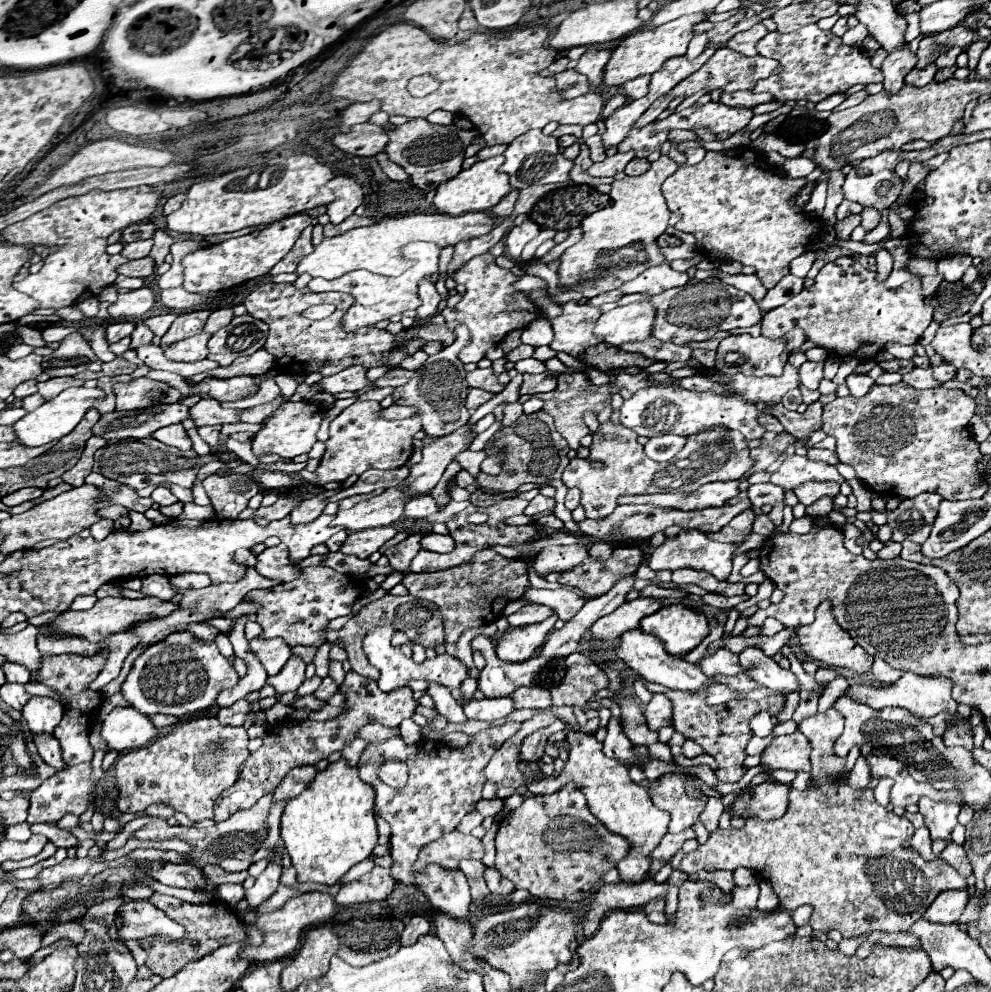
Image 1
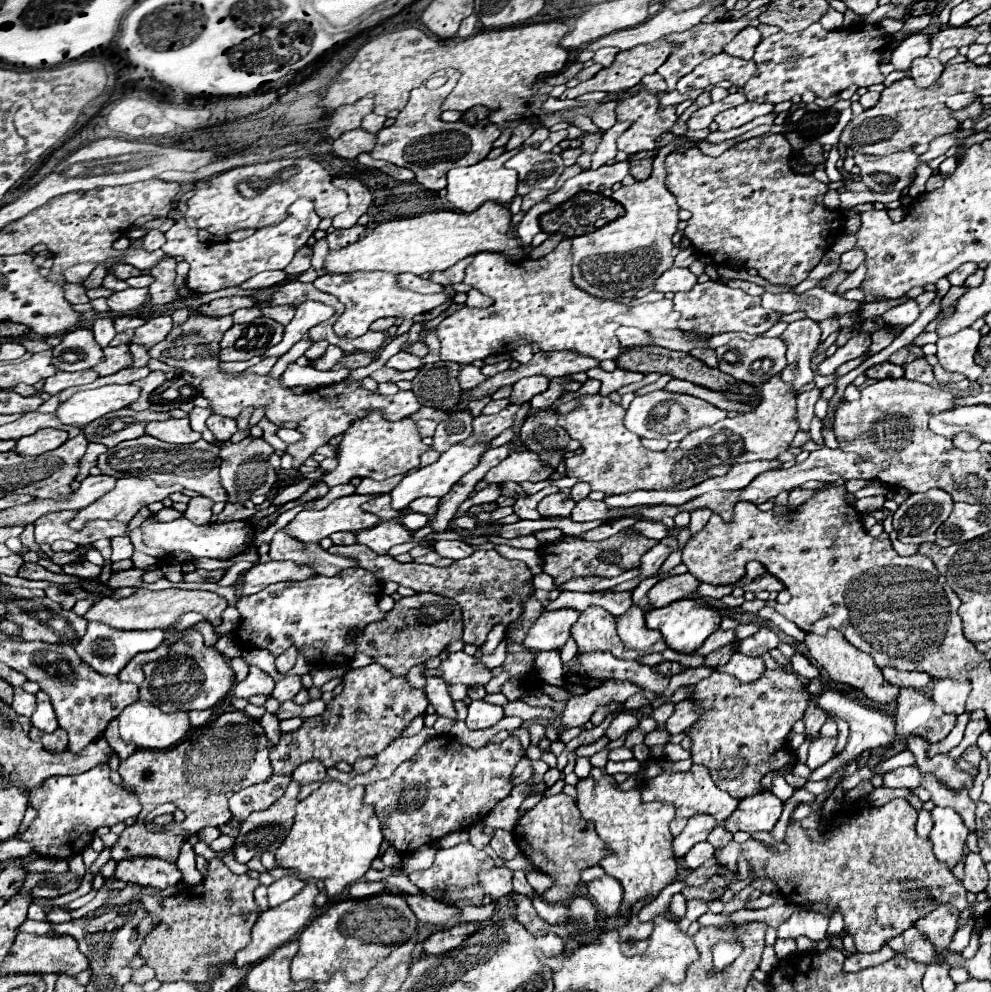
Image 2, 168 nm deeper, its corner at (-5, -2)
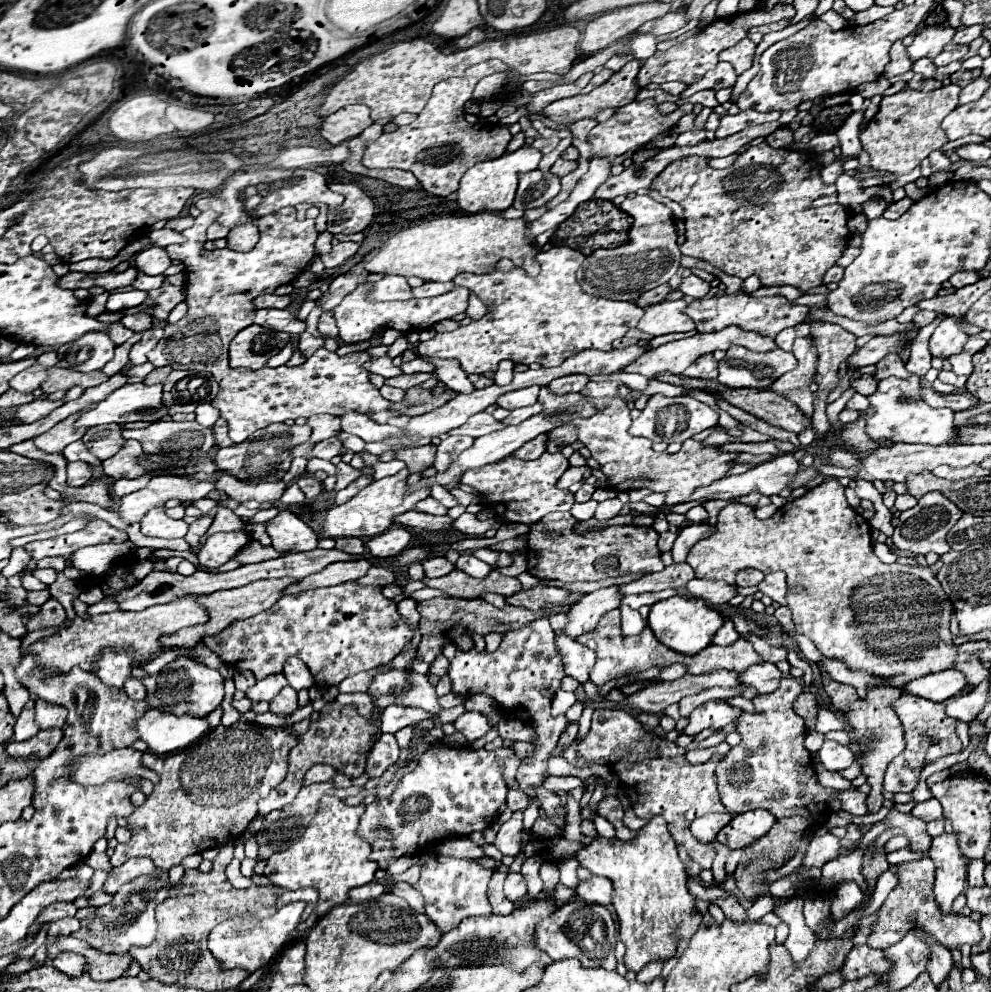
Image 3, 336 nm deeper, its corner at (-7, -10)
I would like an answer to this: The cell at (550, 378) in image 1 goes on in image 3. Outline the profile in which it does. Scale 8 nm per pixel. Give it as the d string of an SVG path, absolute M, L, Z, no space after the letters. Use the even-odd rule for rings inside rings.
M530 386L530 388L512 390L512 392L504 394L504 396L500 396L496 404L498 404L500 408L506 408L506 410L526 408L526 406L532 406L532 404L536 404L538 392L540 392L540 386Z

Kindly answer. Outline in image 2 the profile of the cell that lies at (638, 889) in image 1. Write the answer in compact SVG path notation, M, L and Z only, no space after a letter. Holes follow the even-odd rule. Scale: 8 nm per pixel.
M604 874L604 876L588 882L586 892L590 894L590 898L594 898L598 910L604 916L618 914L618 908L622 902L622 886L620 886L620 882L616 882L616 878Z

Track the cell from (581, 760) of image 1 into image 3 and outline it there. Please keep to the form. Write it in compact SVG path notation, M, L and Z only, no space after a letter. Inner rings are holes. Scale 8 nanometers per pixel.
M660 814L650 818L632 840L596 836L576 858L592 874L606 876L614 884L612 906L618 916L620 940L626 946L624 964L628 970L638 972L652 960L672 958L678 940L690 938L698 930L702 914L694 914L696 900L688 892L684 864Z

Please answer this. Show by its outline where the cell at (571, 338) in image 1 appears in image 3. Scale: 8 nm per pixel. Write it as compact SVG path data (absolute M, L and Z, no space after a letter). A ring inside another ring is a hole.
M556 246L546 252L540 252L536 258L540 262L538 276L528 276L522 268L514 266L510 260L500 260L498 266L486 274L458 274L454 278L456 286L466 286L470 292L474 292L488 306L488 314L480 320L470 322L468 326L458 326L454 332L436 334L428 342L420 342L418 354L430 358L454 358L468 374L496 372L502 360L512 360L514 364L538 362L542 366L558 366L568 356L586 348L610 350L612 342L622 338L642 318L644 310L632 302L618 302L618 300L590 296L580 288L580 284L576 282L576 270L584 260L584 254L580 250L572 250L568 246Z

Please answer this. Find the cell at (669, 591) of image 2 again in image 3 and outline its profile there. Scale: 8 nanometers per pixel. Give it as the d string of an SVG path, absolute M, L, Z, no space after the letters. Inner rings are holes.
M694 578L686 584L686 592L688 596L702 598L708 604L726 604L730 598L736 596L736 586L730 586L726 582Z

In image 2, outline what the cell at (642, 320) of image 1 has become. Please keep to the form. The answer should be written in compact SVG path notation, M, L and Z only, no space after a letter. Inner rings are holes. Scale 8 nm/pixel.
M662 298L652 304L636 304L628 314L620 314L616 322L624 326L636 326L640 330L652 330L652 328L676 328L680 320L680 314L674 312L672 300Z

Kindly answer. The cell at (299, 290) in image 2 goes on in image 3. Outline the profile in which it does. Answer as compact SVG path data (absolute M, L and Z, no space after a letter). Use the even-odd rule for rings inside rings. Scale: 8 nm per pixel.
M326 312L320 316L320 324L318 324L318 330L324 338L336 338L338 336L338 328L336 328L336 322L334 322L334 314L332 312Z

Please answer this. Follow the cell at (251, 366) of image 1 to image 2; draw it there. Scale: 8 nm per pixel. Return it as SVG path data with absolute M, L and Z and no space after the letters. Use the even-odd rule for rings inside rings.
M314 300L302 302L298 306L298 310L296 310L294 320L286 326L282 342L276 344L276 346L272 346L272 348L268 348L264 356L266 358L270 358L270 356L284 356L302 338L302 334L306 330L310 330L312 326L316 326L316 324L332 318L332 314L334 314L334 310L330 306L326 306L326 304L322 304L322 302L314 302Z

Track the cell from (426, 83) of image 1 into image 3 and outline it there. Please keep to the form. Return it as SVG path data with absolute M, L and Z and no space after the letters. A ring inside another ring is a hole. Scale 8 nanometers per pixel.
M486 60L466 68L462 76L454 76L444 82L438 82L432 90L428 104L424 106L424 110L418 114L414 122L410 122L408 126L400 126L392 134L382 134L378 140L368 144L362 158L364 166L408 170L418 178L420 186L428 194L438 198L448 198L450 192L458 188L458 180L470 166L482 160L494 160L506 152L506 146L512 138L508 128L468 124L464 120L464 104L472 98L474 86L484 76L504 70L506 66L502 66L500 60Z

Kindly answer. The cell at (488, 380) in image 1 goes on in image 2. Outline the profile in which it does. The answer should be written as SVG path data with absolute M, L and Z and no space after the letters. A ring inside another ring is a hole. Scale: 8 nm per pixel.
M466 364L460 368L458 372L458 382L460 382L460 388L462 390L472 390L476 388L480 382L484 382L484 374L480 372L478 366L472 366L472 364Z

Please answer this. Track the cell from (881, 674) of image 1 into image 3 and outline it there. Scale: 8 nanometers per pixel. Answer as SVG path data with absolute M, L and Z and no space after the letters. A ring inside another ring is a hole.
M944 670L936 674L928 674L924 678L912 680L906 684L906 692L914 696L928 698L932 702L944 702L956 696L964 688L966 680L958 670Z

